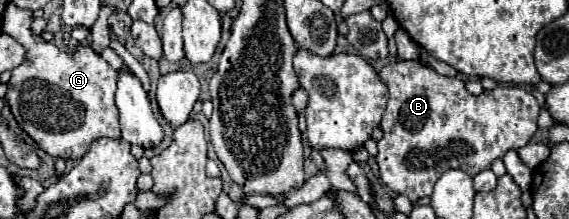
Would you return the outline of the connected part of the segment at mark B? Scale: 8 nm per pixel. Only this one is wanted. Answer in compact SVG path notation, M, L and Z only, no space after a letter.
M395 61L385 65L379 71L381 81L389 87L389 103L381 119L383 137L377 141L375 161L379 165L381 181L409 197L411 203L417 203L421 197L433 193L435 181L447 169L461 169L469 175L477 175L483 169L491 167L491 161L503 157L509 149L521 149L537 131L539 103L537 99L517 85L499 85L493 91L483 91L481 95L471 95L465 89L465 83L459 77L443 77L431 67L423 67L419 61Z

